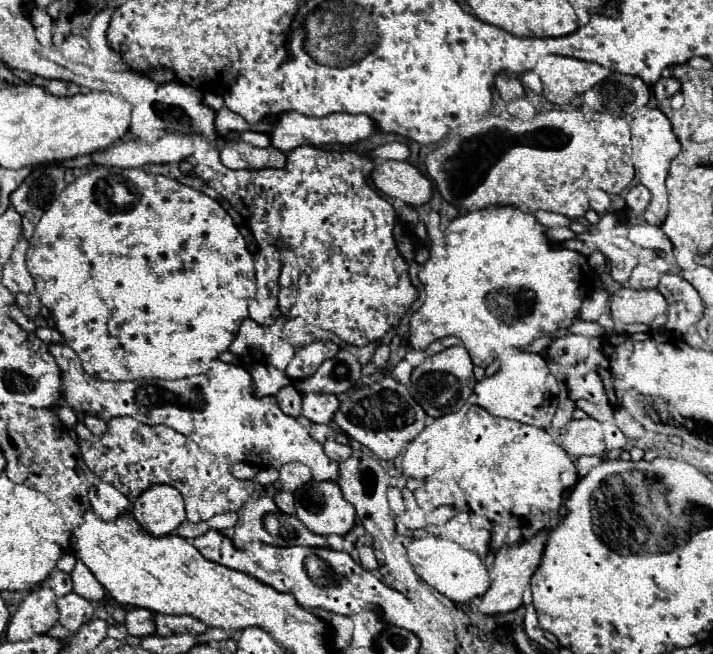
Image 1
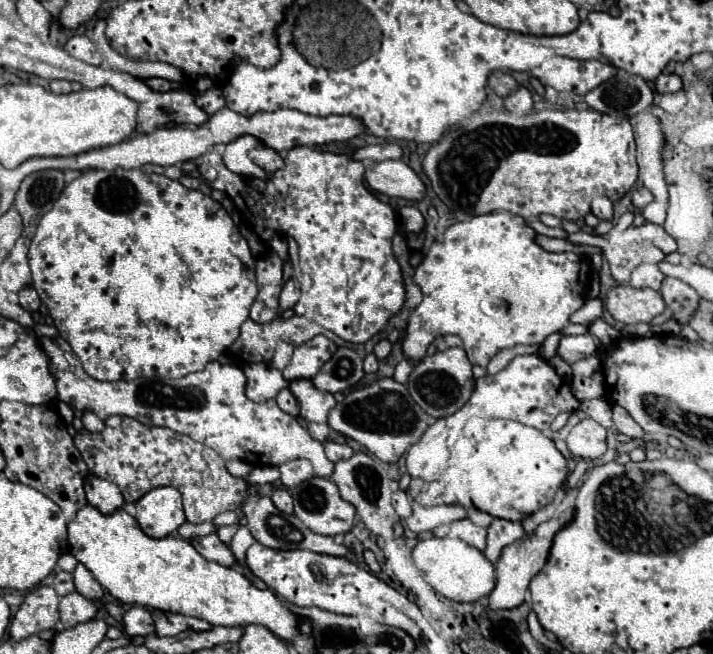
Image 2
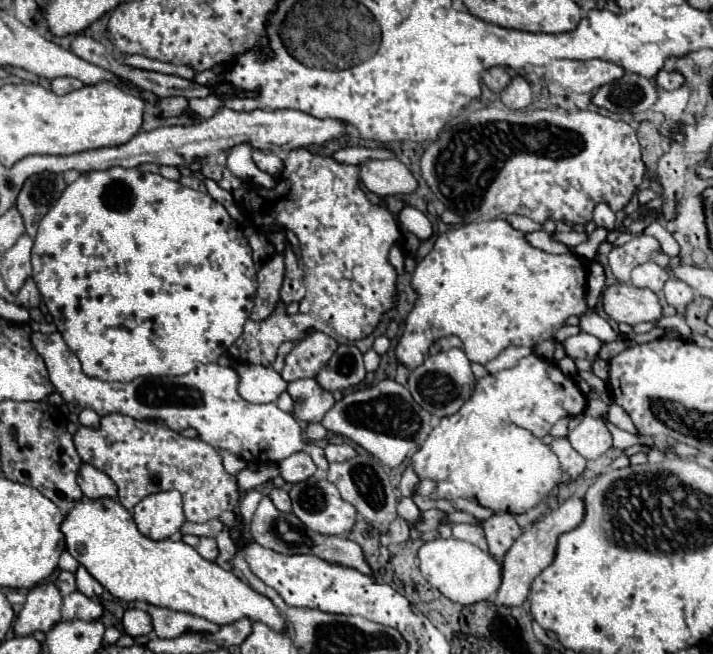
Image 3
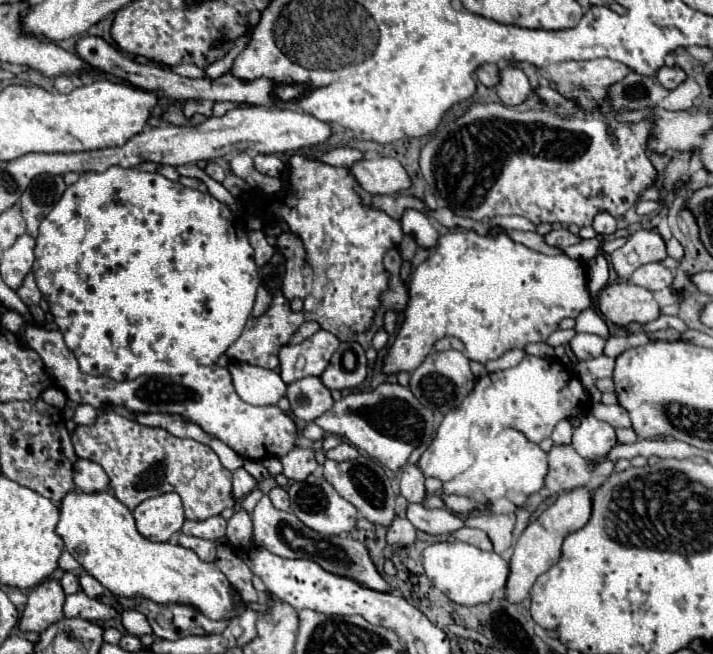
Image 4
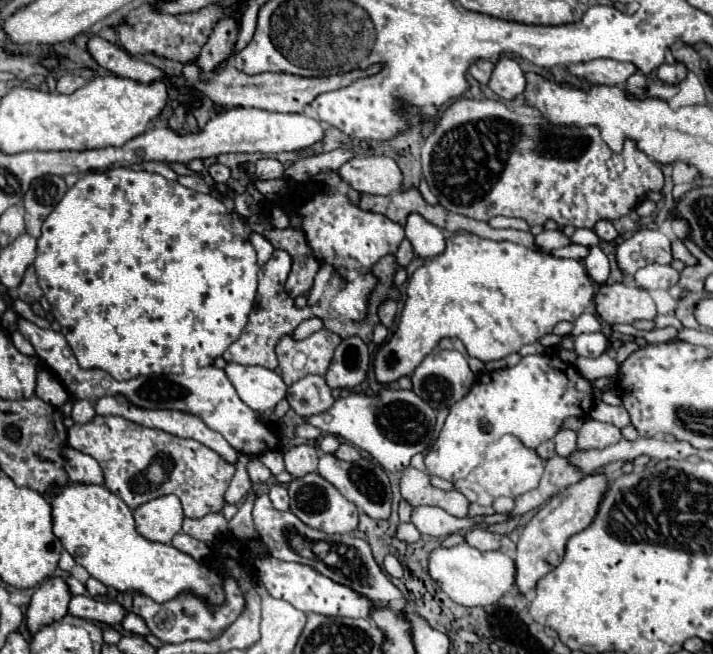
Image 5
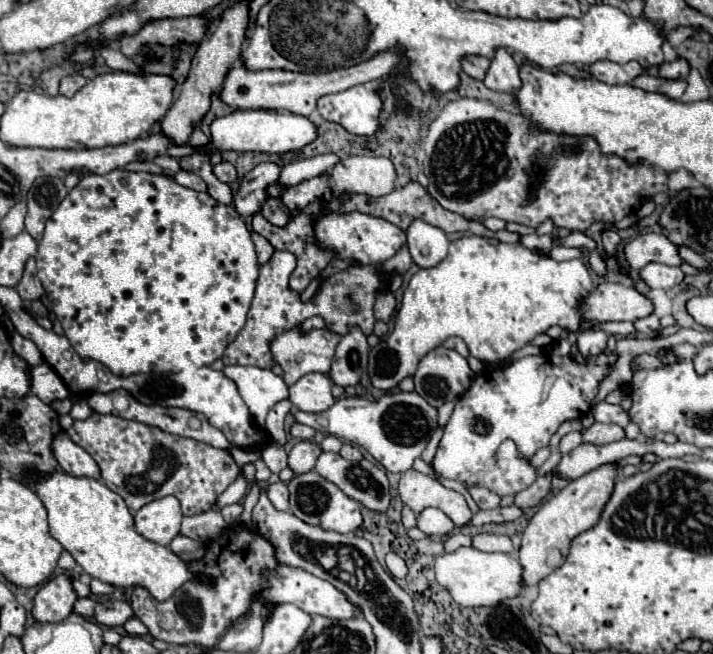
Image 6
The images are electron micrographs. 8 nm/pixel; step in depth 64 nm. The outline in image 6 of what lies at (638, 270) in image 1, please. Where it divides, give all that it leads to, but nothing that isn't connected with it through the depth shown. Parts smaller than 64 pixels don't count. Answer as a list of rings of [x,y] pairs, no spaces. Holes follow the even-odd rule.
[[[652,262],[640,270],[640,280],[648,284],[648,288],[674,288],[684,280],[684,272],[678,266],[666,266]]]

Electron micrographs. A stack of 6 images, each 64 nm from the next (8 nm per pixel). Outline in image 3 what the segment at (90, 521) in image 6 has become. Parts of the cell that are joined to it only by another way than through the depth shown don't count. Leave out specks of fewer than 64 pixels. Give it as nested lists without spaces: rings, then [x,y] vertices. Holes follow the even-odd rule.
[[[82,498],[76,502],[72,512],[66,516],[62,522],[62,532],[64,532],[66,550],[104,586],[110,594],[117,599],[126,602],[136,602],[144,600],[146,604],[160,606],[160,608],[170,608],[178,612],[188,612],[192,616],[206,618],[218,626],[232,624],[236,620],[248,618],[252,622],[262,622],[270,626],[276,632],[286,630],[286,620],[274,606],[270,598],[264,594],[258,594],[250,584],[240,580],[234,572],[224,570],[216,562],[204,560],[192,546],[184,544],[182,540],[150,540],[144,534],[140,534],[132,514],[118,502],[118,500],[88,500]]]

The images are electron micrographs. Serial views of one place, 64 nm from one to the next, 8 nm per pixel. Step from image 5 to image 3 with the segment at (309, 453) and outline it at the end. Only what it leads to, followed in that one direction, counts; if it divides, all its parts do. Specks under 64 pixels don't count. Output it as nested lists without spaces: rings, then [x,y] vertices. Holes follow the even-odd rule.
[[[300,452],[300,454],[294,454],[294,456],[286,458],[286,460],[282,460],[282,464],[278,464],[278,466],[280,466],[280,476],[282,476],[288,484],[302,482],[302,480],[310,478],[310,476],[316,472],[314,462],[310,460],[310,456],[302,454],[302,452]]]

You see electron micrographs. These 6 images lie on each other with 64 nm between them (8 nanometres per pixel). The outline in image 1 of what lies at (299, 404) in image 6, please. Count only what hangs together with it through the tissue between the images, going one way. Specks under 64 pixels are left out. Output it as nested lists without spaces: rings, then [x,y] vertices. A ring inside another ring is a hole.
[[[306,392],[306,396],[302,396],[302,400],[304,400],[302,416],[310,422],[328,424],[332,420],[334,412],[338,410],[338,398],[326,396],[326,392],[322,392],[322,396],[318,396],[318,392]]]

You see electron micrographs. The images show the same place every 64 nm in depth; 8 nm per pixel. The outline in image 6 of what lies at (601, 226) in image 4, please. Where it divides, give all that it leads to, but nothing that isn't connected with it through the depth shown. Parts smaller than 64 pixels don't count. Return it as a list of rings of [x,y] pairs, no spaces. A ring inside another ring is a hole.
[[[604,230],[602,232],[602,244],[604,244],[604,248],[606,248],[608,254],[614,254],[616,246],[620,244],[620,236],[614,230]]]

